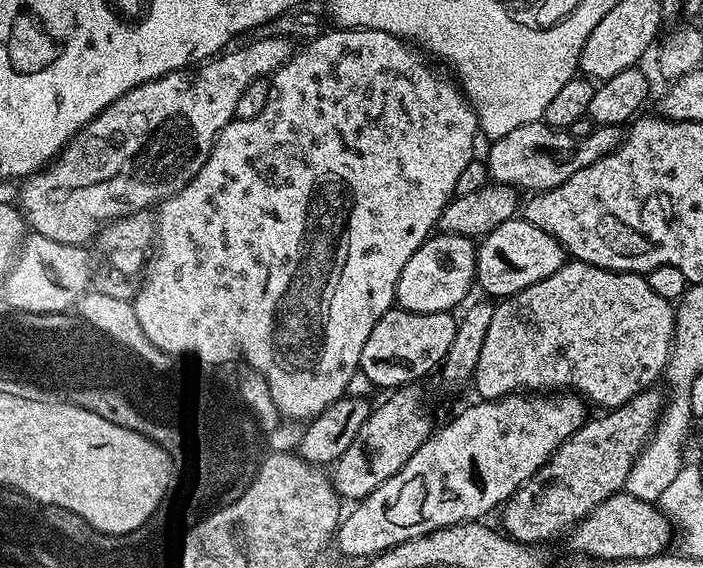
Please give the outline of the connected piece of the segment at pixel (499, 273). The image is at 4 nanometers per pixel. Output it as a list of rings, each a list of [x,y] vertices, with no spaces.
[[[513,218],[502,222],[490,235],[479,241],[476,250],[476,279],[478,288],[488,298],[513,296],[542,278],[550,278],[554,270],[566,263],[564,247],[546,230],[538,230],[531,222],[523,218]]]

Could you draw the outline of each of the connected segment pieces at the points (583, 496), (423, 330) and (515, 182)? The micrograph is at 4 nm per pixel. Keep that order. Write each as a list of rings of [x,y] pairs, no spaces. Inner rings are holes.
[[[653,386],[640,392],[631,400],[626,402],[620,408],[613,408],[605,411],[604,416],[596,416],[585,419],[581,426],[571,438],[551,456],[548,461],[540,467],[530,479],[508,501],[503,505],[504,512],[503,531],[511,539],[519,540],[522,544],[539,545],[540,540],[552,540],[555,536],[567,533],[576,527],[581,520],[587,516],[599,504],[606,502],[616,492],[625,491],[630,470],[638,458],[638,454],[644,450],[652,436],[652,431],[660,421],[660,413],[664,410],[666,396],[663,391],[659,392],[659,387]]]
[[[399,306],[389,308],[386,314],[382,314],[382,318],[378,318],[374,330],[370,330],[370,338],[366,338],[366,346],[362,346],[359,371],[364,373],[364,379],[369,385],[377,384],[380,388],[388,388],[387,390],[415,385],[427,372],[435,373],[441,367],[450,346],[453,345],[457,321],[457,317],[452,312],[418,314]]]
[[[535,120],[491,141],[492,149],[486,155],[488,175],[495,183],[517,190],[525,188],[528,194],[545,192],[554,186],[562,186],[562,182],[578,174],[578,170],[586,170],[586,166],[606,158],[606,154],[613,152],[624,141],[625,135],[623,127],[597,126],[594,134],[586,138],[574,138],[574,134],[567,130],[551,128],[543,120]]]

